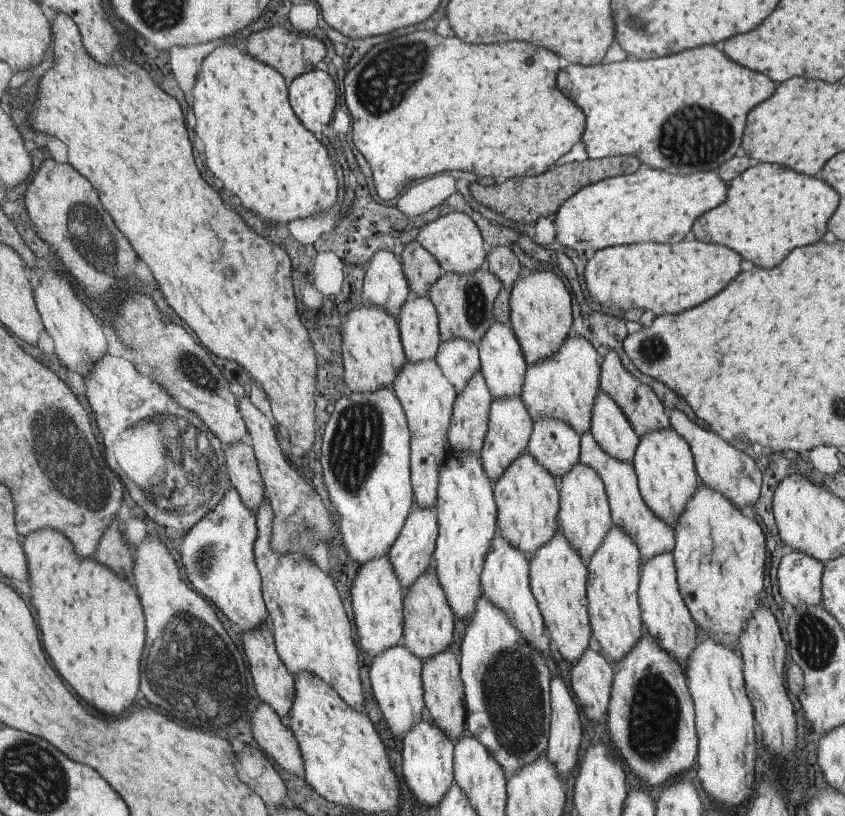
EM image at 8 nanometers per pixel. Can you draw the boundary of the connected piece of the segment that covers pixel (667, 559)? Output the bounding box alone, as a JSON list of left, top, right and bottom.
[639,552,698,668]

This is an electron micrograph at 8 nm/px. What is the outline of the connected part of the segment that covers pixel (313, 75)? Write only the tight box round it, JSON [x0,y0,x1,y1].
[292,68,336,132]

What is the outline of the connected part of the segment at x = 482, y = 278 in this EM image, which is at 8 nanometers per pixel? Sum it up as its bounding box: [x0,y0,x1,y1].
[428,266,500,346]

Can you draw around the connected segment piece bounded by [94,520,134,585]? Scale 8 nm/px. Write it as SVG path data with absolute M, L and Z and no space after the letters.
M114 520L112 526L101 537L94 559L115 570L116 574L120 575L120 578L128 580L132 585L134 584L133 559L129 546L124 542L121 531L118 530L119 528L120 521Z

